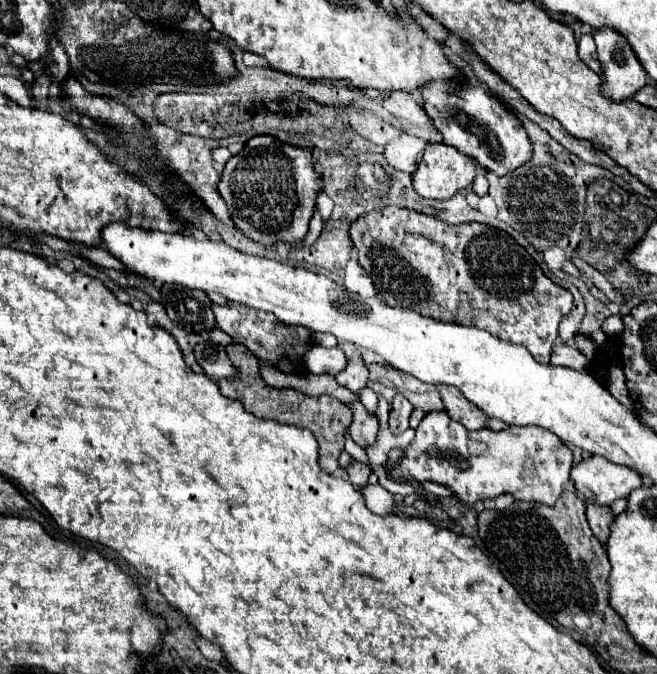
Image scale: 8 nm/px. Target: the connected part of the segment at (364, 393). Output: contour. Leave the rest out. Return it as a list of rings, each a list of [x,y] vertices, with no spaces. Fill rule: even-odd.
[[[369,387],[363,389],[357,397],[360,403],[371,413],[375,414],[378,406],[378,396]]]

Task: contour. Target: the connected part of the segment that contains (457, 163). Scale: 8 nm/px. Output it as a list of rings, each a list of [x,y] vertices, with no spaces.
[[[431,142],[431,144],[427,144],[423,160],[413,176],[413,188],[423,198],[449,200],[453,194],[461,192],[463,188],[467,188],[473,182],[475,170],[477,170],[477,164],[473,158],[457,152],[453,146],[447,146],[443,142]]]

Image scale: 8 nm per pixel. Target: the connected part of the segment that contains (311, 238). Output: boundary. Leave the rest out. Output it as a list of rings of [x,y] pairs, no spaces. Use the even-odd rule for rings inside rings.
[[[315,212],[315,218],[313,218],[311,226],[309,226],[309,236],[303,240],[305,246],[311,246],[311,244],[317,242],[317,238],[319,238],[319,234],[321,234],[321,226],[323,226],[321,216],[319,216],[319,212]]]

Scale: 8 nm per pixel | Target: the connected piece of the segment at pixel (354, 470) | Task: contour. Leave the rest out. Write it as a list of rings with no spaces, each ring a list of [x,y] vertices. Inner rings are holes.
[[[353,462],[353,464],[347,468],[347,472],[349,472],[349,482],[351,482],[353,486],[357,486],[357,488],[363,488],[363,486],[367,484],[367,478],[369,478],[369,474],[371,474],[371,468],[369,468],[367,464]]]

